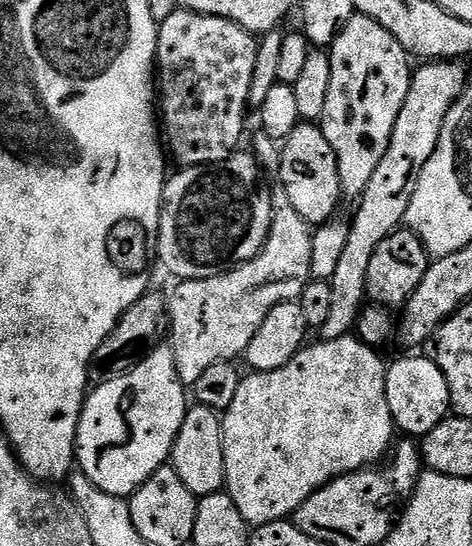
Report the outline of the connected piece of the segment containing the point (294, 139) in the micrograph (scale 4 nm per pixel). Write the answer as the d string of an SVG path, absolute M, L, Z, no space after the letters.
M302 122L281 144L280 191L299 210L299 214L310 226L326 224L338 215L337 203L343 200L339 182L339 166L331 142L313 122Z

